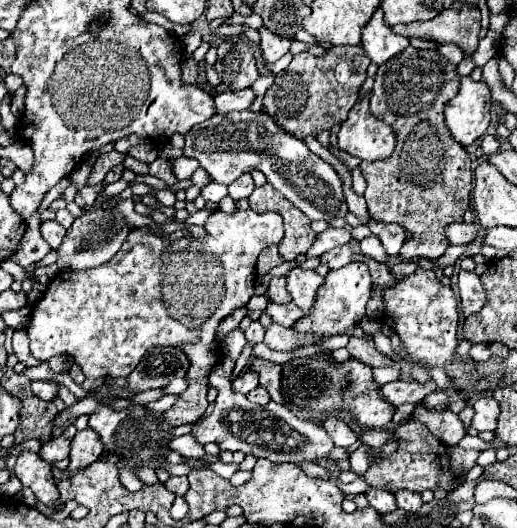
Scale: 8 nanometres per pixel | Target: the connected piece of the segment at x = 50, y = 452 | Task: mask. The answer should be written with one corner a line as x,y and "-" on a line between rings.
68,426
58,438
50,438
46,444
42,444
40,448
40,458
46,460
46,462
56,462
56,460
62,460
62,458
68,458
68,448
70,448
70,442
76,434
76,426

